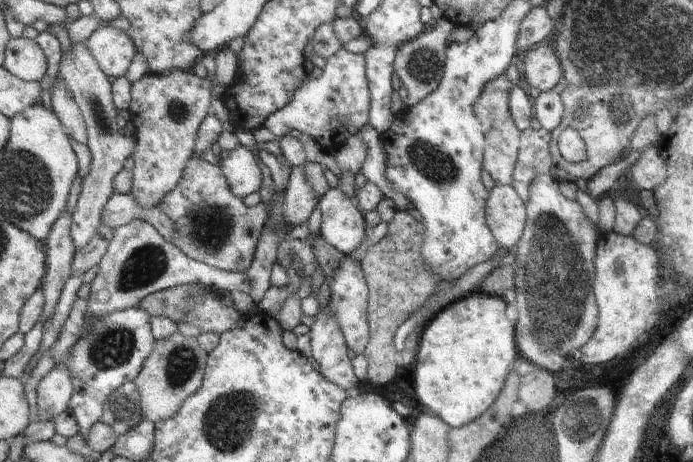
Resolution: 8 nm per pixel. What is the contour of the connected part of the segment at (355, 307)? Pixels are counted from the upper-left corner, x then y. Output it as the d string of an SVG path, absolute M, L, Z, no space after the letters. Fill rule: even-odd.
M345 256L342 263L332 274L333 281L329 284L330 299L328 308L336 315L337 323L340 324L341 331L344 332L344 338L348 346L356 353L364 355L370 342L370 325L368 322L368 282L362 262L355 261L351 256Z

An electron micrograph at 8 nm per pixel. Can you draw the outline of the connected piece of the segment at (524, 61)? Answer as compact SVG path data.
M539 44L521 53L520 59L522 77L541 92L553 91L561 76L564 76L564 68L555 48L547 44Z

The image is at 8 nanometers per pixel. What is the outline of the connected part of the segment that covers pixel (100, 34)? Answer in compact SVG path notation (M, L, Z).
M103 24L86 43L100 68L108 75L126 77L139 53L128 32Z

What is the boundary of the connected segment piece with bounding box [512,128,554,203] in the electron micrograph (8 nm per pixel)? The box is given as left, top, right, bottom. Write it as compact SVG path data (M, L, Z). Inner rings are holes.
M531 128L521 134L521 153L518 155L512 186L525 203L529 201L529 188L534 179L540 175L552 176L551 140L552 134L542 128Z

